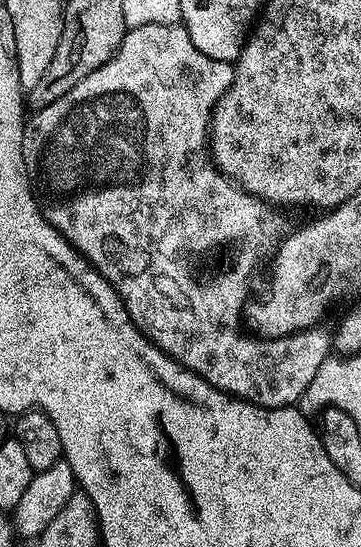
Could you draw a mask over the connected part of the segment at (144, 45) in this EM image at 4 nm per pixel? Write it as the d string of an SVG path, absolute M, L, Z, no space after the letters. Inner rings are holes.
M168 23L167 25L139 25L138 27L130 27L126 30L123 41L119 45L119 49L110 57L103 65L99 65L99 69L95 69L91 73L87 73L87 77L83 77L83 81L79 81L79 85L75 85L75 89L67 89L67 93L63 93L63 97L59 97L59 101L51 101L51 105L46 107L38 107L28 116L25 125L25 136L23 137L23 157L25 158L25 167L29 170L29 177L32 186L35 188L36 194L39 196L41 212L45 214L45 220L55 228L64 239L66 239L79 254L92 263L93 267L101 276L111 284L119 293L119 297L125 303L127 313L131 317L131 321L141 330L146 337L154 343L163 353L167 353L177 363L181 364L186 371L194 371L199 377L203 377L203 381L207 381L215 389L219 389L228 395L234 395L236 399L242 399L248 403L254 403L260 407L292 407L300 404L302 397L305 395L307 385L311 385L311 380L315 378L315 373L319 373L319 365L323 365L325 359L331 355L331 335L326 332L321 325L303 328L301 331L294 332L293 335L284 335L278 339L267 339L258 337L256 334L247 332L241 328L241 317L243 321L243 312L246 310L245 298L249 295L249 278L253 275L253 270L278 250L283 236L286 234L285 219L280 215L276 206L270 205L264 199L260 199L257 195L252 195L250 191L244 191L243 188L237 186L228 175L224 175L213 162L213 152L211 150L211 124L213 121L213 111L217 108L217 103L223 97L223 93L229 90L233 84L233 63L224 63L223 61L215 61L211 57L207 57L207 53L199 53L199 49L195 49L195 45L191 41L191 37L187 33L187 29L181 23ZM221 247L221 259L225 263L233 263L230 267L217 267L216 251Z

